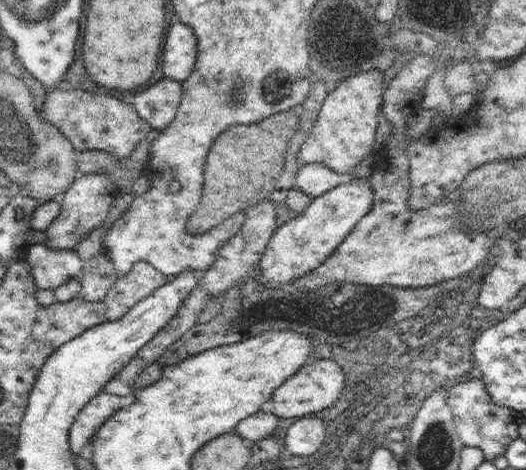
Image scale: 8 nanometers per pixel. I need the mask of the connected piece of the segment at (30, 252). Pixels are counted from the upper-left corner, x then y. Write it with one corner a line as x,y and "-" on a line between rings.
31,244
26,249
26,255
23,257
31,266
31,273
35,279
35,284
39,290
57,289
70,280
70,277
81,275
81,259
76,250
72,247
56,250
43,244

